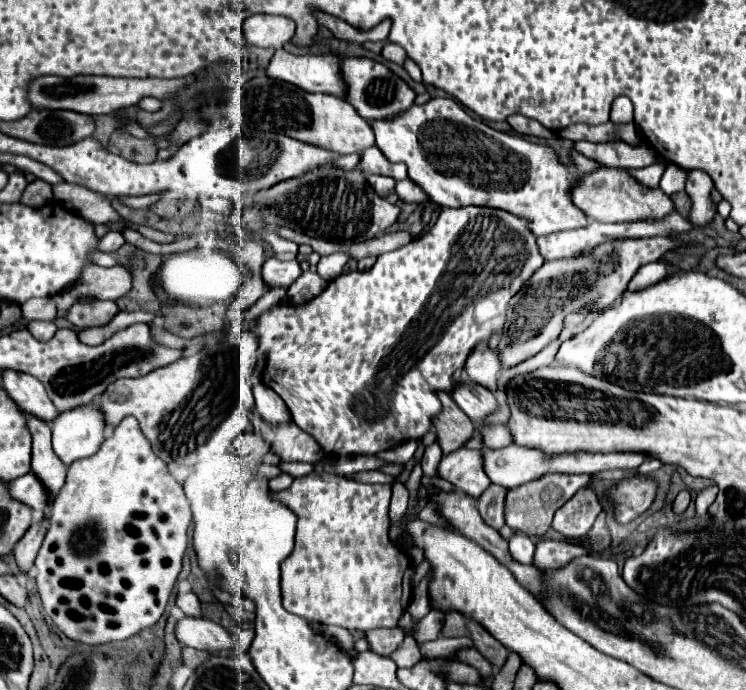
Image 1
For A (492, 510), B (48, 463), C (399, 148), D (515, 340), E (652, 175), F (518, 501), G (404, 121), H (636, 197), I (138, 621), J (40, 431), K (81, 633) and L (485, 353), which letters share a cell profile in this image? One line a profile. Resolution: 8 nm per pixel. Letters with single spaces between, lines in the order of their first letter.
A
B J
C G
D
E
F
H
I K
L

